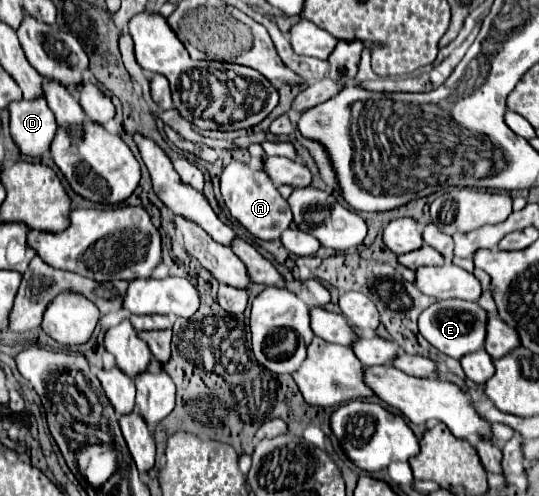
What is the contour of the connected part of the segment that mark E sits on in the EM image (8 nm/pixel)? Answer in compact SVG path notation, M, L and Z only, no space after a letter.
M448 299L448 301L436 301L428 309L424 309L422 315L418 317L418 329L420 329L422 337L430 345L434 345L440 353L460 359L466 353L478 351L484 345L486 319L488 319L488 315L478 303Z

